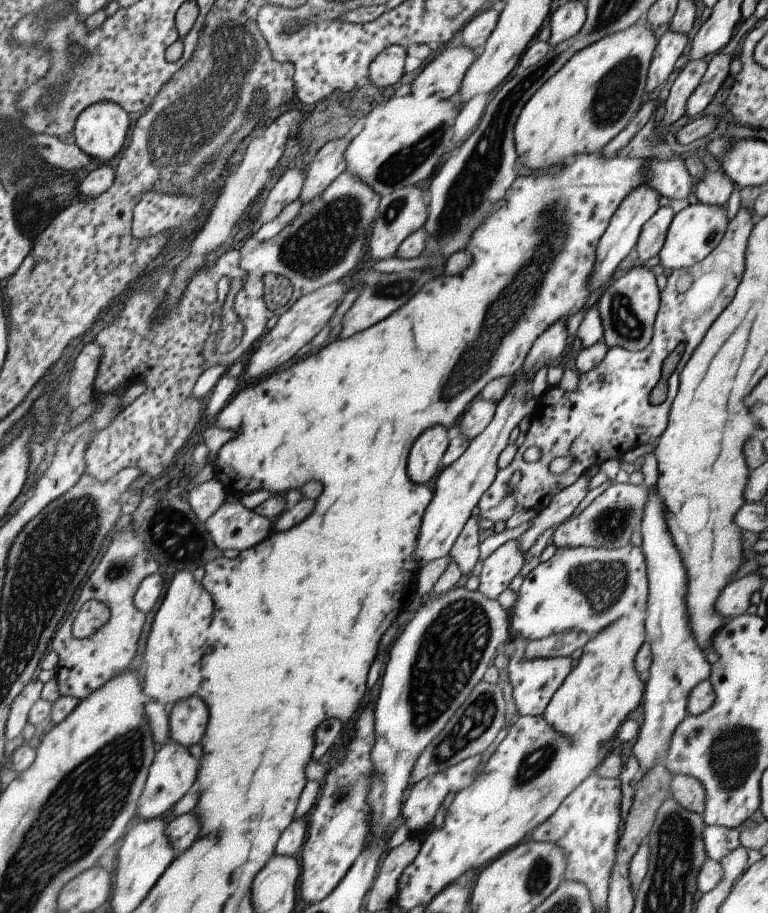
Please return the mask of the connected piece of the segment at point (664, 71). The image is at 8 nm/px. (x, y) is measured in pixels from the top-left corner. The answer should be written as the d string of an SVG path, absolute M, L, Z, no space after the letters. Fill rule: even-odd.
M667 29L659 38L652 52L646 72L645 93L663 87L672 74L673 64L687 44L687 35Z

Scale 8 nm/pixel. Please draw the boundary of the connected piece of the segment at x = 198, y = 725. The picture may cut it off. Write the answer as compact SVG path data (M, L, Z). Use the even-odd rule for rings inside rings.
M199 695L183 699L169 713L172 722L172 740L187 747L199 744L203 740L210 720L206 700L201 700Z

